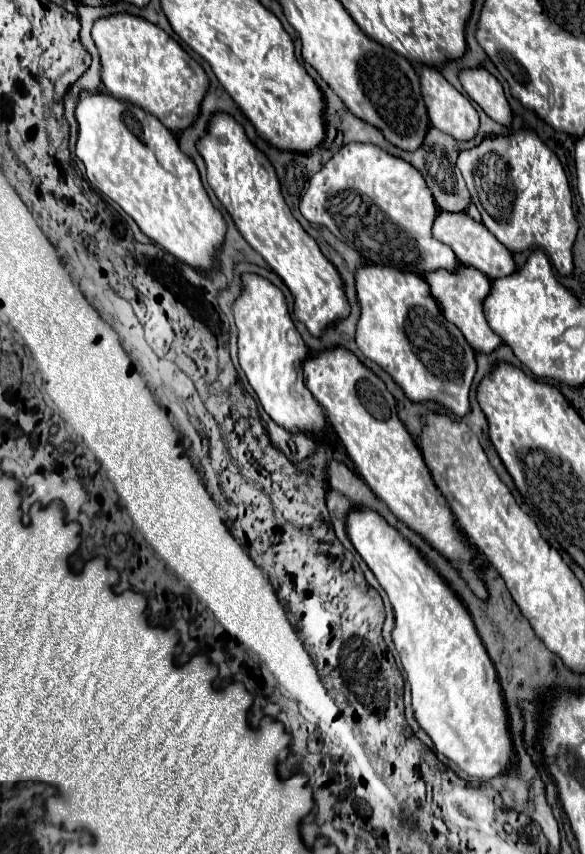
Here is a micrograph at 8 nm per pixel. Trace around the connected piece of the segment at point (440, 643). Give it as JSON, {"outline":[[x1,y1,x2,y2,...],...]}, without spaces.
{"outline":[[367,508,353,510,347,518,347,534,355,550,373,570,375,578,385,588,391,600,395,612,393,644,399,650,407,680,411,684,413,710,419,726,429,734,435,748,443,756,453,760,471,778,481,778,485,782,493,776,503,774,513,762,513,742,509,732,507,708,495,666,475,630,467,608,441,580,441,576,423,560,423,556,419,556,419,552,415,552,415,548,411,548,411,544,407,544,407,540,403,540,403,536,399,536,399,532,395,532,395,528,389,526,377,512,371,512]]}

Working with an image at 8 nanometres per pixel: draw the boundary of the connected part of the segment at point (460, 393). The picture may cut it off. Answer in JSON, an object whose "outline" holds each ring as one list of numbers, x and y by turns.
{"outline":[[361,266,355,274,361,316,357,346,377,362,411,402,437,402,457,416,471,410,469,390,475,376,475,352,439,310,425,278,391,266]]}

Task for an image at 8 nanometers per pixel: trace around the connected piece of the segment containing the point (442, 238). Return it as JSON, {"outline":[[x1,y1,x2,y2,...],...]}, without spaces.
{"outline":[[439,212,433,222,431,232,439,242,451,246,451,250,455,252,455,256,461,264,481,270,491,280,503,278,503,276,509,276,515,272,515,262,513,262,511,252,503,244,499,244,499,240,495,240,495,236,491,236,491,232,487,232,487,228,481,222,475,222,465,212,461,212,461,214]]}

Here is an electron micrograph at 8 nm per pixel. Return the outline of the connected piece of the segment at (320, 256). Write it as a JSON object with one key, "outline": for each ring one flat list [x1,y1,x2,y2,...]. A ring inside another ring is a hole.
{"outline":[[215,114,207,134,199,140,197,150,207,164,207,184,231,214,241,236,269,262,295,296,295,318,301,320,313,336,321,336,331,322,347,318,351,306,337,268,295,220,281,196,271,162,249,142,233,116]]}

